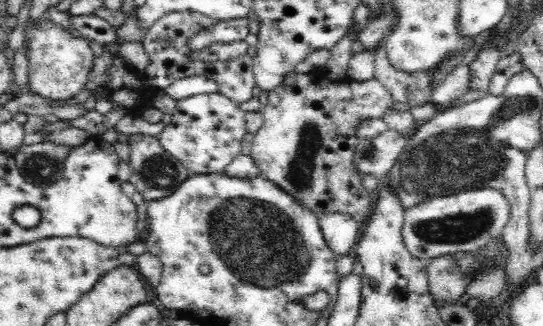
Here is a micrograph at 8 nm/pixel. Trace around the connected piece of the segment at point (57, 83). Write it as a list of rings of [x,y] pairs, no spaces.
[[[41,20],[39,24],[28,21],[26,36],[29,38],[27,55],[31,92],[51,100],[76,97],[78,92],[82,92],[94,58],[94,51],[90,49],[88,42],[82,38],[72,37],[63,26],[55,25],[50,20]]]

